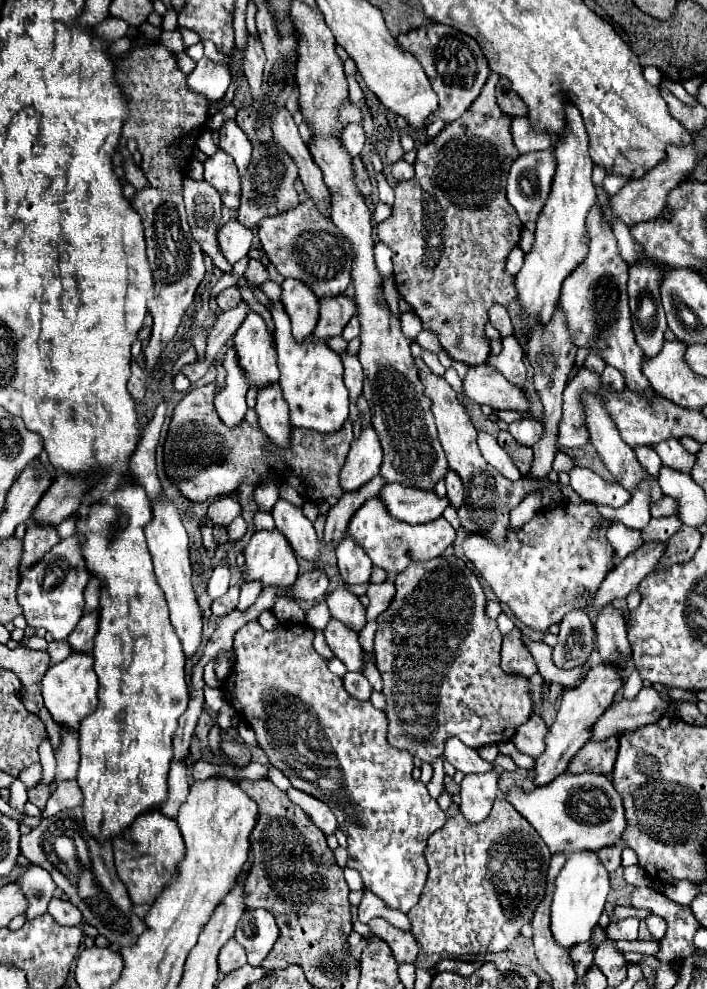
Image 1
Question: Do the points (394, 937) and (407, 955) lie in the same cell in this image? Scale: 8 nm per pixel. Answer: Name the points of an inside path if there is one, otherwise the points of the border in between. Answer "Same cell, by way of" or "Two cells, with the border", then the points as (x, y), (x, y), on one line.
Same cell, by way of (401, 946)

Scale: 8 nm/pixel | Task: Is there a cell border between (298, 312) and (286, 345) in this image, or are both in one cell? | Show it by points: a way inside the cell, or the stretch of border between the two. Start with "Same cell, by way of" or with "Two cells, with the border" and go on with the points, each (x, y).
Two cells, with the border (280, 299), (285, 312), (289, 315), (291, 332), (295, 340), (301, 343), (313, 335)

